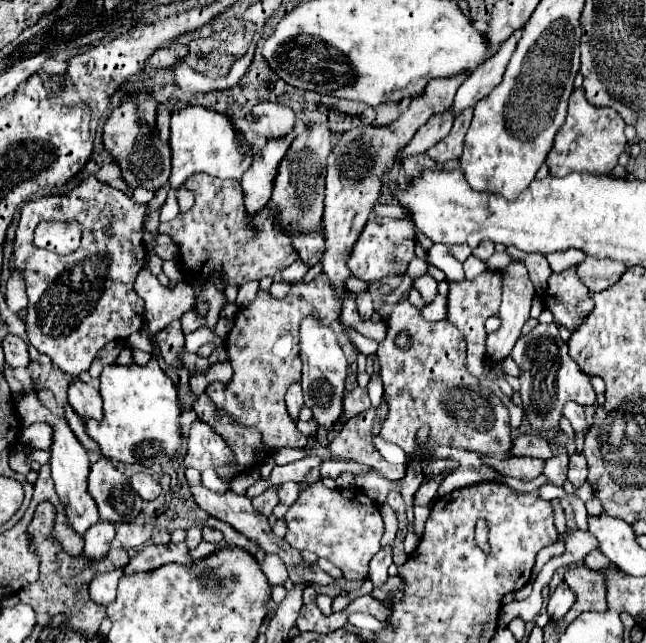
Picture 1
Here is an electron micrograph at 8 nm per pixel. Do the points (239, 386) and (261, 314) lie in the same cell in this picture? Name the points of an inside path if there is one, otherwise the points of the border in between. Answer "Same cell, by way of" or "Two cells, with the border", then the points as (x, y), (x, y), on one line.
Same cell, by way of (241, 375)

